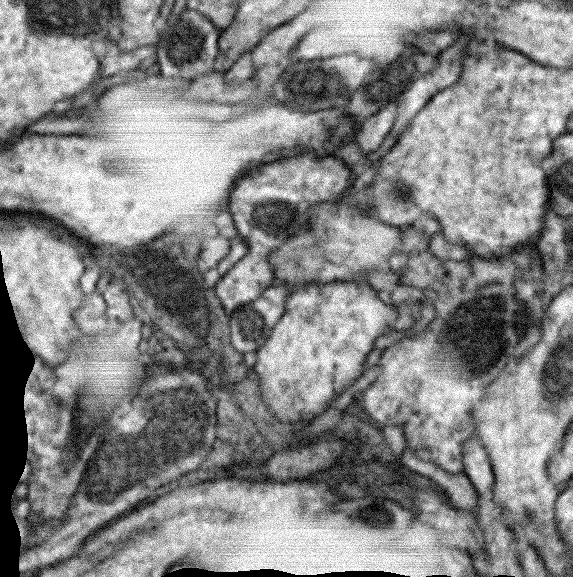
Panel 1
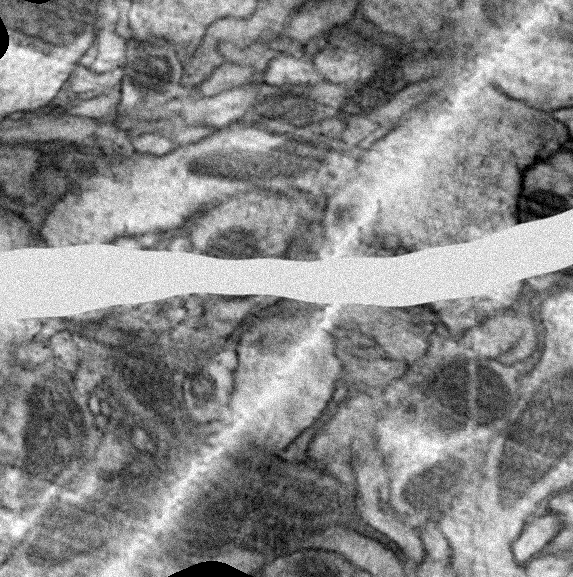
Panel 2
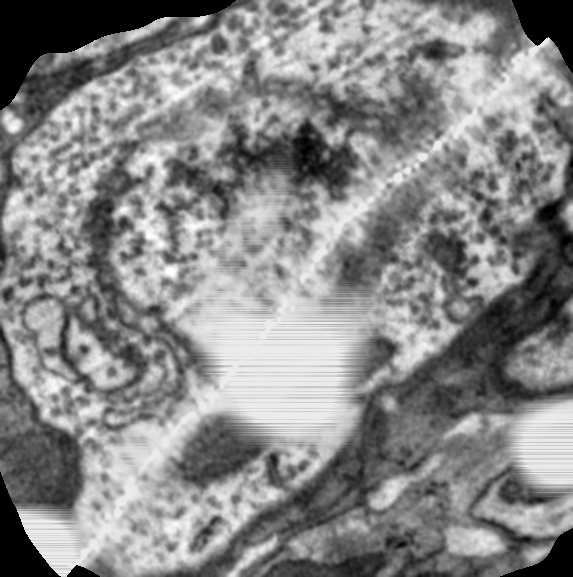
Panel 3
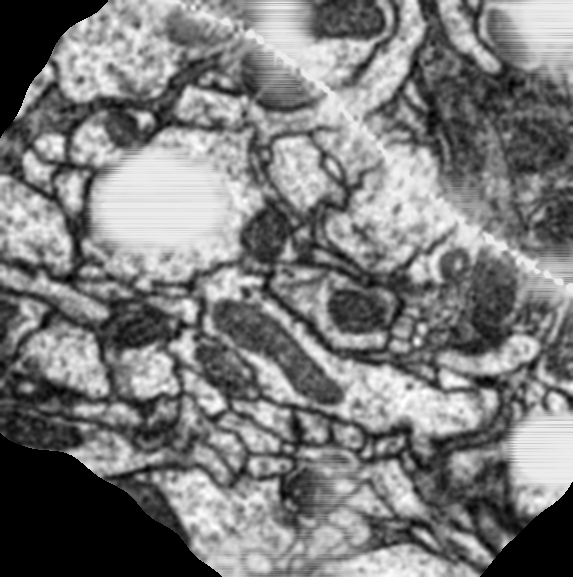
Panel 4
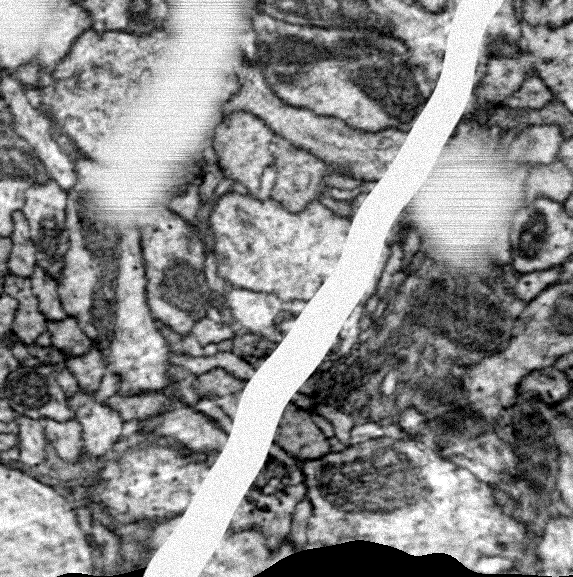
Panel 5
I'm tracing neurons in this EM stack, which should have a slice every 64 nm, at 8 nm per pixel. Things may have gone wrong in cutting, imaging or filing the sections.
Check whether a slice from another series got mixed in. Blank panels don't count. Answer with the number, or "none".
3

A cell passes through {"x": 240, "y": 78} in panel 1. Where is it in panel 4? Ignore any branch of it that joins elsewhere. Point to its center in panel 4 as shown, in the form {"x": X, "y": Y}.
{"x": 258, "y": 440}

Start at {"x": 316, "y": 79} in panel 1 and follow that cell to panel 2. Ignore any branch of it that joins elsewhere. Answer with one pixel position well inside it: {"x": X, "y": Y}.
{"x": 284, "y": 109}

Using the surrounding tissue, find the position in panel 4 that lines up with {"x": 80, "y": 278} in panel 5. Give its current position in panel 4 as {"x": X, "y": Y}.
{"x": 266, "y": 372}

